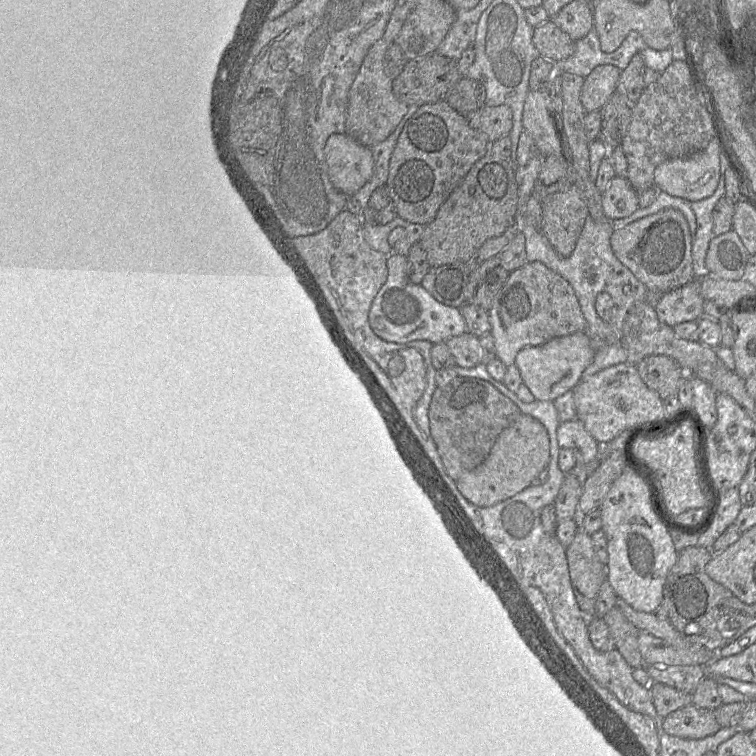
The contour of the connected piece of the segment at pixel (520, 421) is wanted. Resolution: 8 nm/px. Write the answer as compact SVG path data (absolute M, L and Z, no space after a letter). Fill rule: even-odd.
M530 415L519 418L498 436L486 459L457 480L462 495L472 504L490 507L523 491L550 462L550 440L546 428Z

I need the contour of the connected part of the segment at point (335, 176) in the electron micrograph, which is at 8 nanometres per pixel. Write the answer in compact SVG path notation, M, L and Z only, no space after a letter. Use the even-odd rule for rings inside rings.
M346 133L332 134L324 149L333 186L347 196L355 194L373 176L372 150Z

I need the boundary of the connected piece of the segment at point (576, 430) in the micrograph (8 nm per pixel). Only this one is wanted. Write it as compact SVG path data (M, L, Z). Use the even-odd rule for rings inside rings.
M577 419L559 424L557 440L560 448L573 451L576 465L587 465L597 455L599 443L596 442Z

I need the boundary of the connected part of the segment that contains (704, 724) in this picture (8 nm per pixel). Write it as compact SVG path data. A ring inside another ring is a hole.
M694 704L681 707L663 718L666 733L686 739L701 739L715 734L720 728L714 710Z

